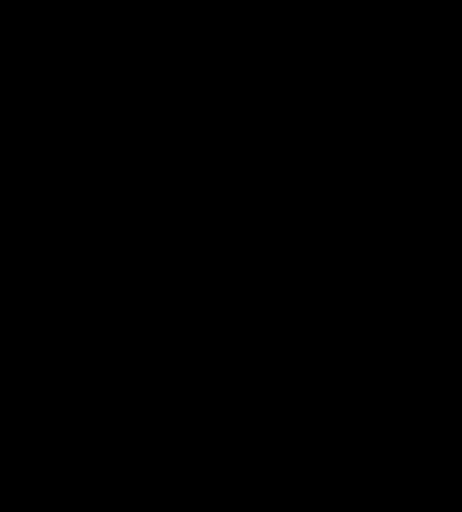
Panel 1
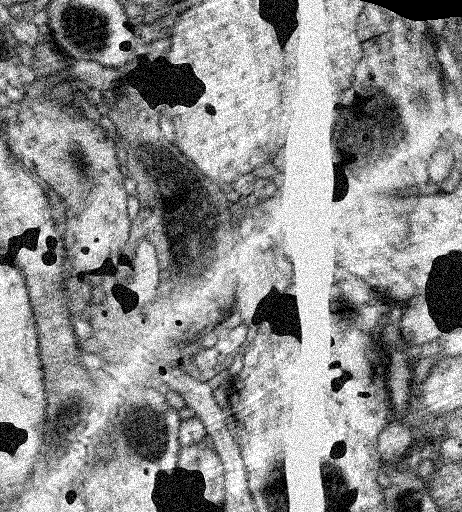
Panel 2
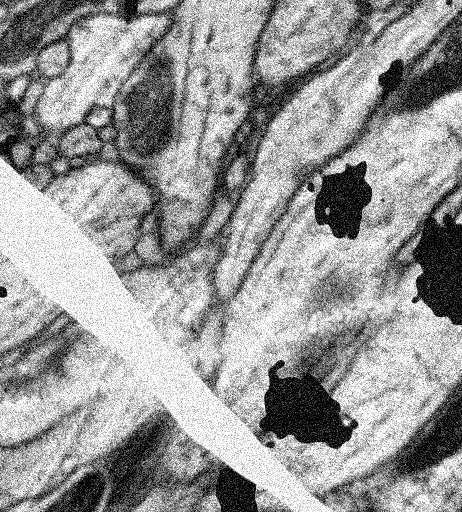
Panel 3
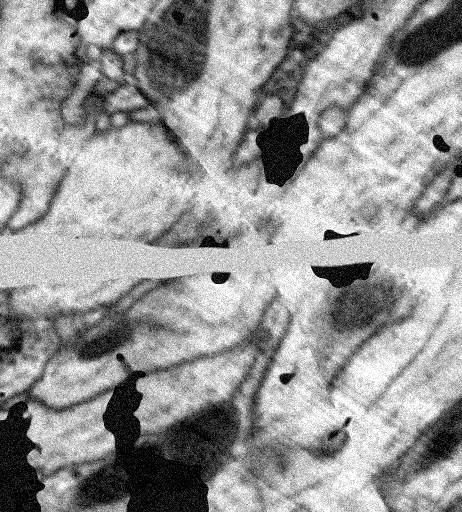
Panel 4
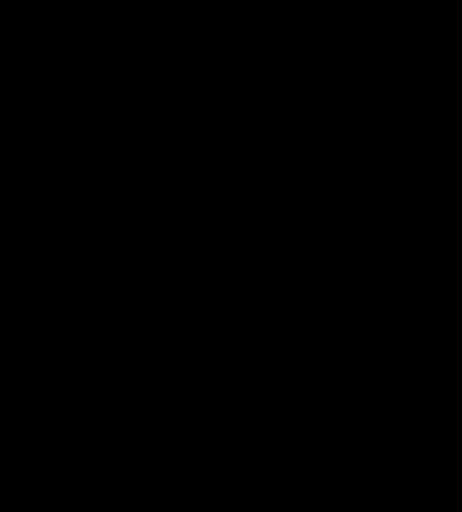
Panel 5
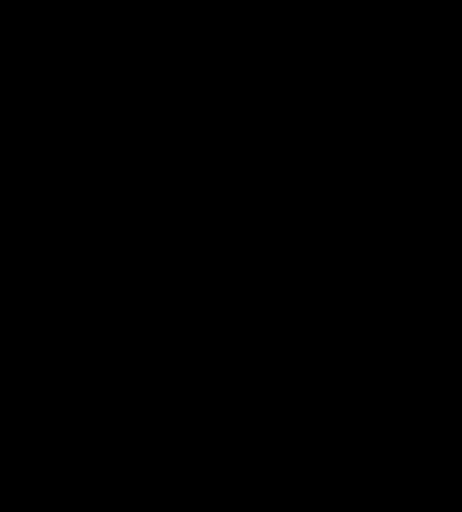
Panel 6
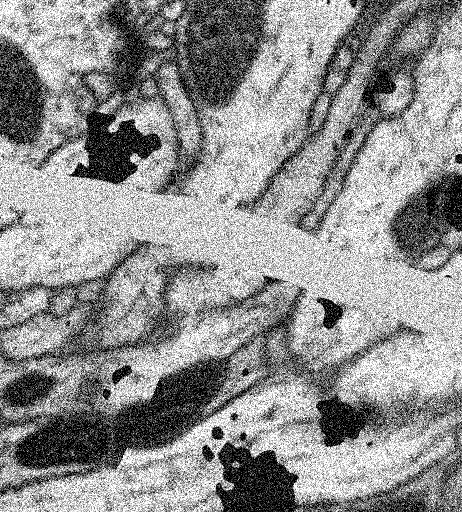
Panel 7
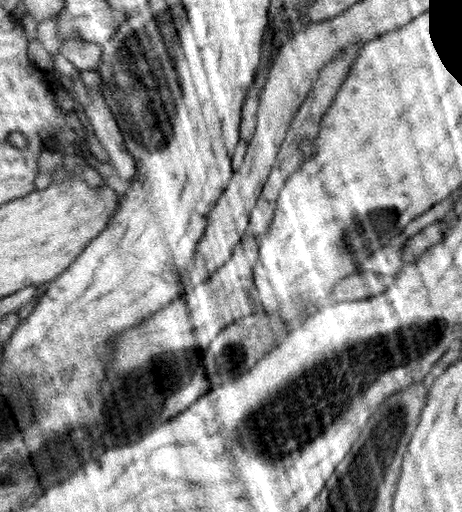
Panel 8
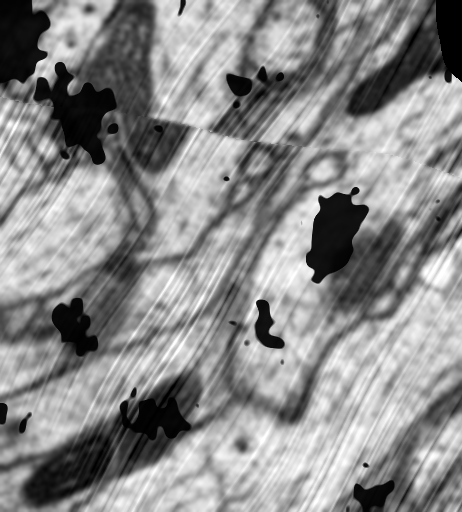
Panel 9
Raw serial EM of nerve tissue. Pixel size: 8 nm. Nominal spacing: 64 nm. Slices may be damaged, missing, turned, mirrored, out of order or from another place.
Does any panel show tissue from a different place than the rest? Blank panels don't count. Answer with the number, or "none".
2

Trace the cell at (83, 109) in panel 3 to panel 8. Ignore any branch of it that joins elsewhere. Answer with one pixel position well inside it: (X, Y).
(87, 18)

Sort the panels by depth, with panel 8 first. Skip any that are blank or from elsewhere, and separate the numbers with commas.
8, 7, 9, 4, 3

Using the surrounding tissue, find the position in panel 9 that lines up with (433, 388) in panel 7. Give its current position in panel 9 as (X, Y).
(397, 362)

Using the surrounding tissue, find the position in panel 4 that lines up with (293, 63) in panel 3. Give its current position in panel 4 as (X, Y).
(323, 11)

